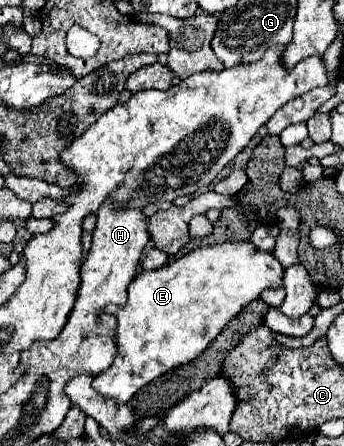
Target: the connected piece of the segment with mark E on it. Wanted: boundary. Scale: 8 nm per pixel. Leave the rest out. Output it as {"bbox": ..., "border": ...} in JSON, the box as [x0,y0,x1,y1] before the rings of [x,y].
{"bbox":[93,242,283,404],"border":[[[223,242],[207,248],[197,248],[195,252],[181,256],[175,262],[169,262],[157,270],[141,270],[127,288],[127,302],[123,306],[109,304],[105,314],[117,318],[115,340],[117,356],[109,370],[95,376],[93,388],[117,404],[129,402],[129,398],[139,392],[145,384],[169,372],[171,368],[183,366],[197,358],[207,344],[223,330],[223,326],[241,312],[243,306],[257,300],[265,288],[281,286],[283,266],[271,252],[257,252],[251,242]]]}

